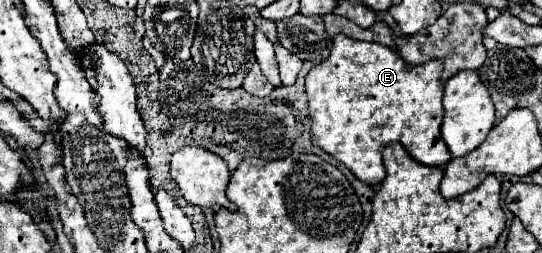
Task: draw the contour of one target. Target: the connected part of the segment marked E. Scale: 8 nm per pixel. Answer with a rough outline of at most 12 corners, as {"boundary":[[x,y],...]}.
{"boundary":[[334,38],[306,76],[312,144],[360,182],[400,142],[426,166],[440,136],[442,60]]}

